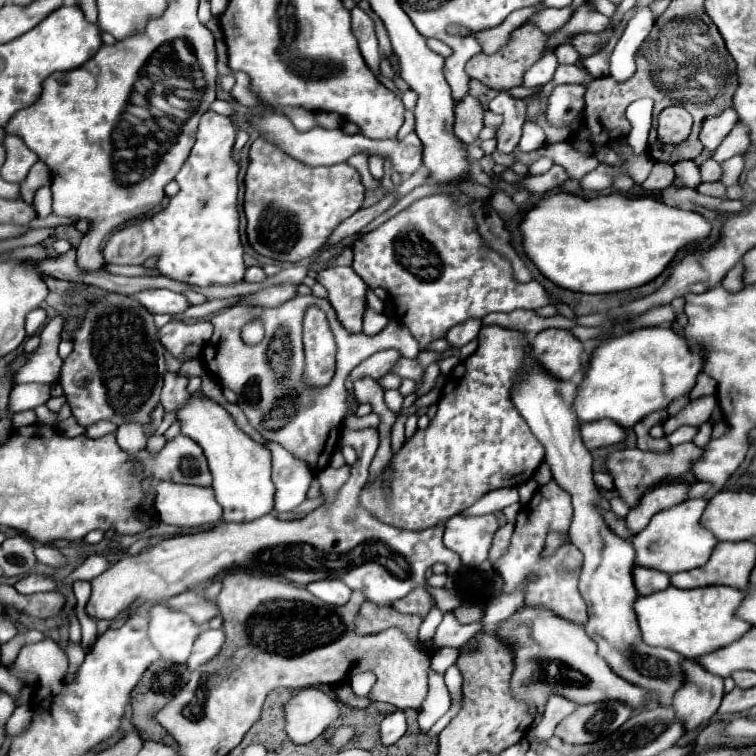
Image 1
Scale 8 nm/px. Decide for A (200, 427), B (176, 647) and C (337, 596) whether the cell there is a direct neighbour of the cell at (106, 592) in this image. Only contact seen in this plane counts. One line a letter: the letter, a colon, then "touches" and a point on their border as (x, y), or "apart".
A: touches (246, 521)
B: touches (154, 603)
C: touches (332, 580)

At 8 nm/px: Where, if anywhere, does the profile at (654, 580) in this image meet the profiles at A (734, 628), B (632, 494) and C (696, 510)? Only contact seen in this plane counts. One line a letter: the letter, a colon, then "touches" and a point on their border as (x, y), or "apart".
A: touches (654, 591)
B: apart
C: touches (653, 569)

